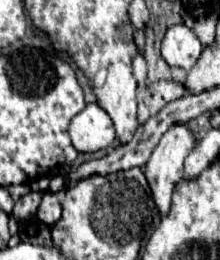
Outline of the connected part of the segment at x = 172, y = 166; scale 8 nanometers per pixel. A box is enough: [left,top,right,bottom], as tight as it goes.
[144,124,196,216]

